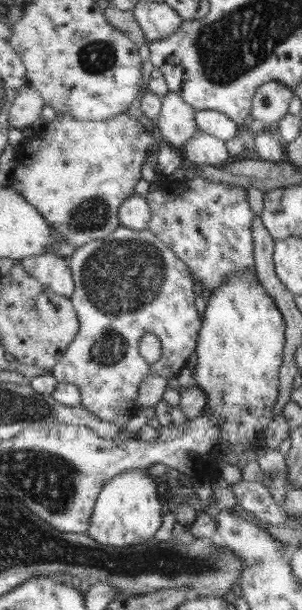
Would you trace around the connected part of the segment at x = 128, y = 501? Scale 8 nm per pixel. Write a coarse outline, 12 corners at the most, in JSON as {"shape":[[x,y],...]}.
{"shape":[[148,469],[110,479],[87,534],[112,547],[154,538],[162,525]]}

